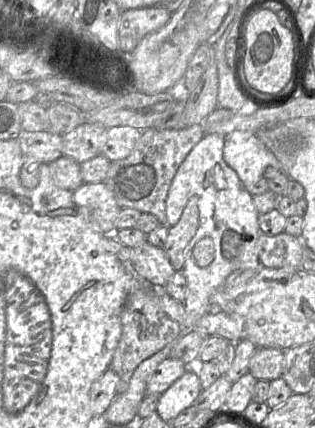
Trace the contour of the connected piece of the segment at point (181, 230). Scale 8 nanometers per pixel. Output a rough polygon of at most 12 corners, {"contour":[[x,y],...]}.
{"contour":[[192,196],[163,250],[175,271],[199,228],[197,196]]}

